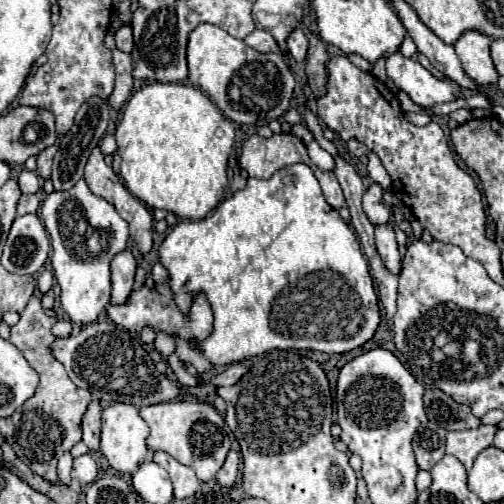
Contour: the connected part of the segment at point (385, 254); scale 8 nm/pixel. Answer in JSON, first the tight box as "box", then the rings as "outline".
{"box":[376,224,402,276],"outline":[[[390,224],[376,226],[376,250],[378,250],[384,266],[388,266],[388,270],[392,270],[392,274],[398,276],[402,270],[402,260],[400,260],[398,244],[394,238],[394,228]]]}

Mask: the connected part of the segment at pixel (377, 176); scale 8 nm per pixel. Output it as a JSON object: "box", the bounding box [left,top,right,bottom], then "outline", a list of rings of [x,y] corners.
{"box":[368,152,392,192],"outline":[[[370,152],[368,154],[368,176],[376,182],[376,184],[380,184],[380,186],[384,186],[384,190],[388,192],[388,190],[392,190],[392,180],[388,178],[388,172],[384,170],[384,166],[380,164],[380,158],[374,154],[374,152]]]}

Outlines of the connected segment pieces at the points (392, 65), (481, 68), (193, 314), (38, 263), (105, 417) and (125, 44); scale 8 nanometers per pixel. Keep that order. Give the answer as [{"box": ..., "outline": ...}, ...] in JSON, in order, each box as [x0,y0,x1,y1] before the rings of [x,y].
[{"box":[386,52,460,106],"outline":[[[400,52],[386,58],[386,74],[418,106],[452,102],[460,92],[456,82],[436,80],[420,62],[404,58]]]},{"box":[454,30,498,86],"outline":[[[468,30],[454,44],[464,72],[480,86],[488,86],[498,80],[498,72],[494,70],[490,58],[490,42],[490,36],[476,30]]]},{"box":[106,282,214,350],"outline":[[[162,282],[162,284],[142,284],[138,290],[132,290],[132,294],[128,296],[128,300],[120,306],[112,306],[108,304],[106,306],[106,312],[108,312],[108,318],[128,330],[130,334],[140,334],[144,330],[144,326],[156,330],[156,332],[166,332],[168,336],[178,336],[182,338],[190,348],[194,350],[200,350],[200,342],[204,338],[208,338],[208,334],[212,334],[212,322],[214,322],[214,314],[212,314],[212,306],[208,302],[208,298],[200,292],[200,294],[194,294],[192,296],[192,306],[190,306],[190,312],[184,314],[174,298],[172,298],[172,290],[170,290],[170,284],[168,282]]]},{"box":[2,214,50,276],"outline":[[[38,214],[18,216],[2,252],[2,266],[12,274],[34,276],[46,262],[50,236]]]},{"box":[100,404,148,472],"outline":[[[112,404],[102,412],[102,436],[100,436],[100,452],[106,456],[110,466],[118,472],[136,472],[138,466],[148,456],[148,424],[140,418],[138,408],[132,404]]]},{"box":[116,26,132,52],"outline":[[[122,26],[116,30],[116,46],[122,52],[132,50],[132,28],[130,26]]]}]

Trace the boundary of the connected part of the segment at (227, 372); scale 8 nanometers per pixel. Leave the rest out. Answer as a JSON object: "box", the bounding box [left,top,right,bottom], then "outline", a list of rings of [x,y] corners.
{"box":[210,362,248,386],"outline":[[[234,362],[234,364],[226,366],[226,368],[210,382],[215,386],[232,386],[232,384],[236,384],[236,382],[242,378],[242,374],[244,374],[246,370],[248,370],[248,368],[246,368],[244,362]]]}

